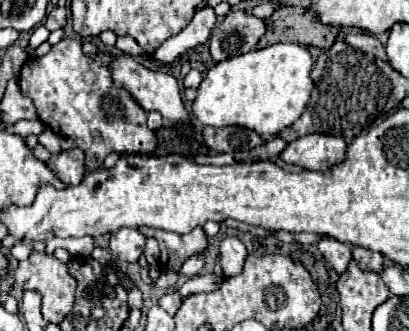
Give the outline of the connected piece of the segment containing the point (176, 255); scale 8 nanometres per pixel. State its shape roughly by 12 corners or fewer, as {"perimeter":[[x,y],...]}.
{"perimeter":[[201,227],[187,235],[161,229],[139,229],[155,237],[163,269],[179,271],[183,261],[205,253]]}

